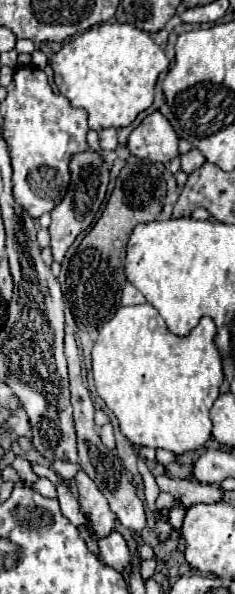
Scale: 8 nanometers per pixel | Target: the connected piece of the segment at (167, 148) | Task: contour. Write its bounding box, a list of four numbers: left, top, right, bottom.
[127,111,179,165]

